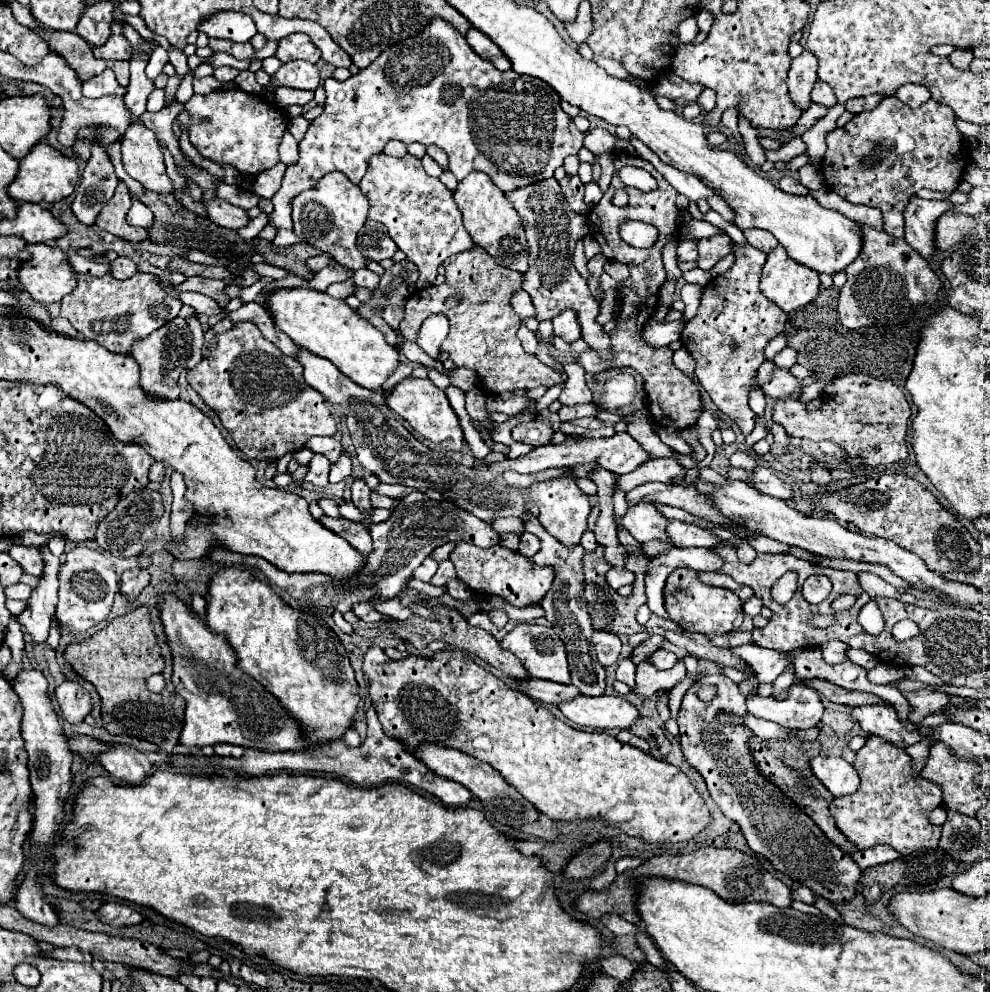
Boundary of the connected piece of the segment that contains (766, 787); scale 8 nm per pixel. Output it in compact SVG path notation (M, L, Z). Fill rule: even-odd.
M724 674L704 678L704 684L718 688L716 698L702 702L696 694L700 690L698 682L686 692L678 712L684 758L704 776L710 796L720 806L720 810L740 826L748 846L756 854L768 858L776 870L784 872L794 882L808 886L816 896L826 898L830 904L850 902L858 894L858 880L862 878L858 864L850 858L850 854L832 844L810 820L810 816L806 816L792 800L788 800L780 788L776 788L764 774L758 772L748 744L748 740L754 738L754 732L744 724L718 722L720 712L732 712L736 716L748 714L744 702L746 698L738 690L738 684L734 684Z

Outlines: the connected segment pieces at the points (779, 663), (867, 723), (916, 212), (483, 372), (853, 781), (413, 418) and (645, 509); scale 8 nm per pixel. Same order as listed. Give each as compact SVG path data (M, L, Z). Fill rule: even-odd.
M756 644L732 648L732 652L754 668L758 682L766 682L766 684L772 684L786 668L794 666L794 658L790 656L790 652L770 650Z
M856 706L850 708L850 718L860 722L862 730L894 742L896 746L910 746L920 742L924 736L920 732L908 732L896 716L892 706Z
M912 196L906 210L904 210L904 220L906 220L906 242L926 260L932 260L936 250L936 220L952 208L950 202L946 200L922 200L918 196Z
M480 246L450 256L443 262L446 269L446 282L442 286L428 286L410 294L404 320L400 322L400 332L406 340L416 340L416 332L424 318L430 314L444 314L450 320L450 332L440 344L440 352L446 352L448 358L458 368L468 368L484 384L480 388L486 394L500 396L518 388L536 388L540 384L554 386L564 380L562 374L542 364L536 356L524 352L516 332L520 328L520 318L516 316L510 298L522 288L522 274L508 268L500 268L492 256L488 256ZM456 296L458 304L454 308L446 306L446 298Z
M816 756L810 760L814 776L834 794L846 796L854 794L860 788L860 776L856 768L844 758L834 756Z
M406 378L392 390L392 394L386 396L386 402L398 416L402 416L426 440L430 440L430 442L434 442L434 444L450 450L450 452L460 452L466 446L464 430L460 426L456 412L452 410L446 394L432 380L428 380L428 378L424 378L424 380Z
M628 504L626 514L620 518L620 524L638 540L638 542L648 542L648 540L662 540L670 542L666 538L666 518L652 506L652 504Z

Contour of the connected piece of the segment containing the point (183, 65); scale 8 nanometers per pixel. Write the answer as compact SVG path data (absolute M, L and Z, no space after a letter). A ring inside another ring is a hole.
M170 46L170 50L168 50L168 58L170 58L170 62L174 64L176 72L180 74L180 78L184 78L184 74L188 72L188 62L186 62L186 54L184 54L182 50L178 50L176 46Z

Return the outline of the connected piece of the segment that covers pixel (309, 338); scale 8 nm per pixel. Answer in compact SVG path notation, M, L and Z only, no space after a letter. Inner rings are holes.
M294 288L272 292L264 304L278 330L288 334L296 346L328 358L344 376L364 388L380 390L388 376L400 366L400 350L390 346L382 332L368 324L368 320L360 318L344 300L334 300L324 292L308 288Z

